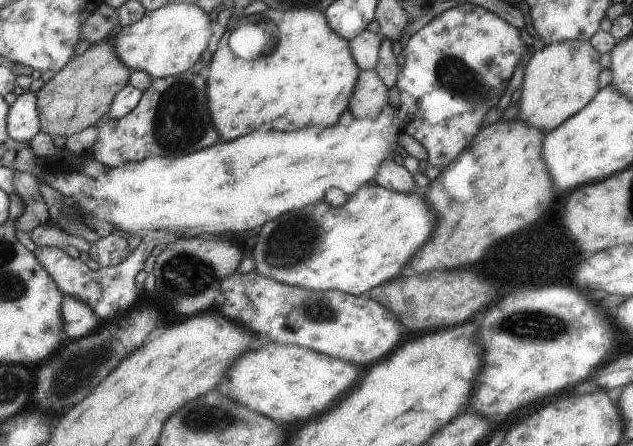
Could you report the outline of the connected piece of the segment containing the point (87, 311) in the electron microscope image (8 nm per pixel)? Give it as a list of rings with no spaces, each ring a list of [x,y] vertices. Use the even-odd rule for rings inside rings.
[[[65,295],[63,315],[68,340],[75,341],[94,334],[104,324],[94,308],[77,296]]]

